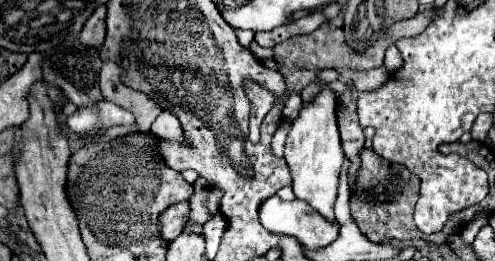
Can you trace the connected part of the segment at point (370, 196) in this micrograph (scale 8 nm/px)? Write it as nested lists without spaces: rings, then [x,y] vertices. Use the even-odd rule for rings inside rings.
[[[361,149],[361,165],[357,171],[357,179],[351,187],[351,201],[349,207],[353,211],[353,219],[361,227],[361,231],[375,243],[399,239],[423,239],[427,243],[443,243],[447,235],[425,235],[423,231],[417,231],[417,225],[413,221],[413,209],[419,197],[419,177],[409,173],[399,163],[389,163],[387,159],[381,159],[373,149]]]

